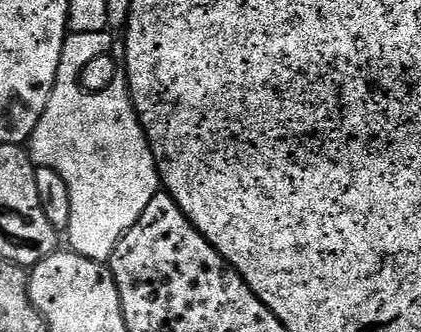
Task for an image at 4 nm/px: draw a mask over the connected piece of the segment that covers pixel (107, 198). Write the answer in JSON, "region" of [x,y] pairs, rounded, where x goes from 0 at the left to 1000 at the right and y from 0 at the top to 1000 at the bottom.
{"region":[[[259,90],[240,99],[164,96],[157,105],[150,163],[140,163],[140,223],[131,235],[121,295],[112,295],[112,331],[102,331],[93,380],[83,380],[64,425],[64,455],[81,497],[88,506],[131,512],[131,524],[140,524],[150,548],[159,548],[159,584],[169,584],[162,744],[197,777],[242,789],[266,786],[268,759],[302,693],[333,669],[340,633],[349,633],[349,608],[359,608],[359,596],[368,596],[385,563],[354,419],[330,367],[325,334],[316,328],[316,295],[304,262],[273,250],[242,277],[204,277],[192,262],[192,226],[207,187],[252,166],[268,133],[268,111],[271,99]]]}

